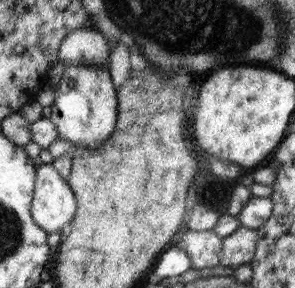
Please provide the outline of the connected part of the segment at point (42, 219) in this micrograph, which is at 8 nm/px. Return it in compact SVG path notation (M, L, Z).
M41 163L35 183L32 213L47 234L61 232L77 214L78 201L74 189L51 163Z

